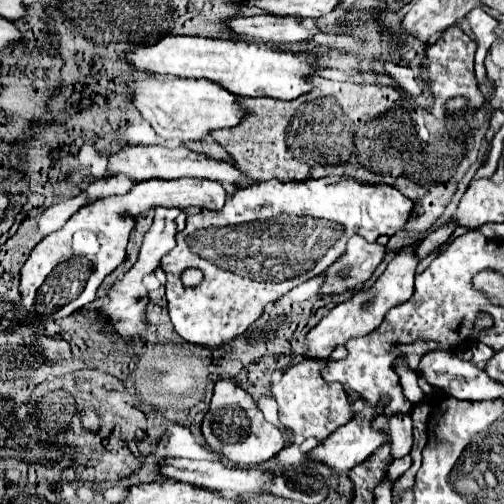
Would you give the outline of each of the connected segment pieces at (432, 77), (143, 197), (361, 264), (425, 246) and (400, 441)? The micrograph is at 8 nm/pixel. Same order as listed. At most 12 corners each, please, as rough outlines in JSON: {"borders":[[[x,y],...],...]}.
{"borders":[[[457,24],[427,46],[421,76],[435,98],[429,112],[447,118],[447,100],[465,110],[485,98],[473,70],[477,44]],[[145,180],[79,208],[19,280],[45,320],[95,300],[125,260],[137,216],[221,210],[215,180]],[[353,236],[323,272],[317,294],[335,296],[371,278],[385,246]],[[450,221],[427,234],[416,249],[419,260],[445,243],[457,227]],[[411,414],[389,420],[393,458],[409,454],[413,444]]]}

